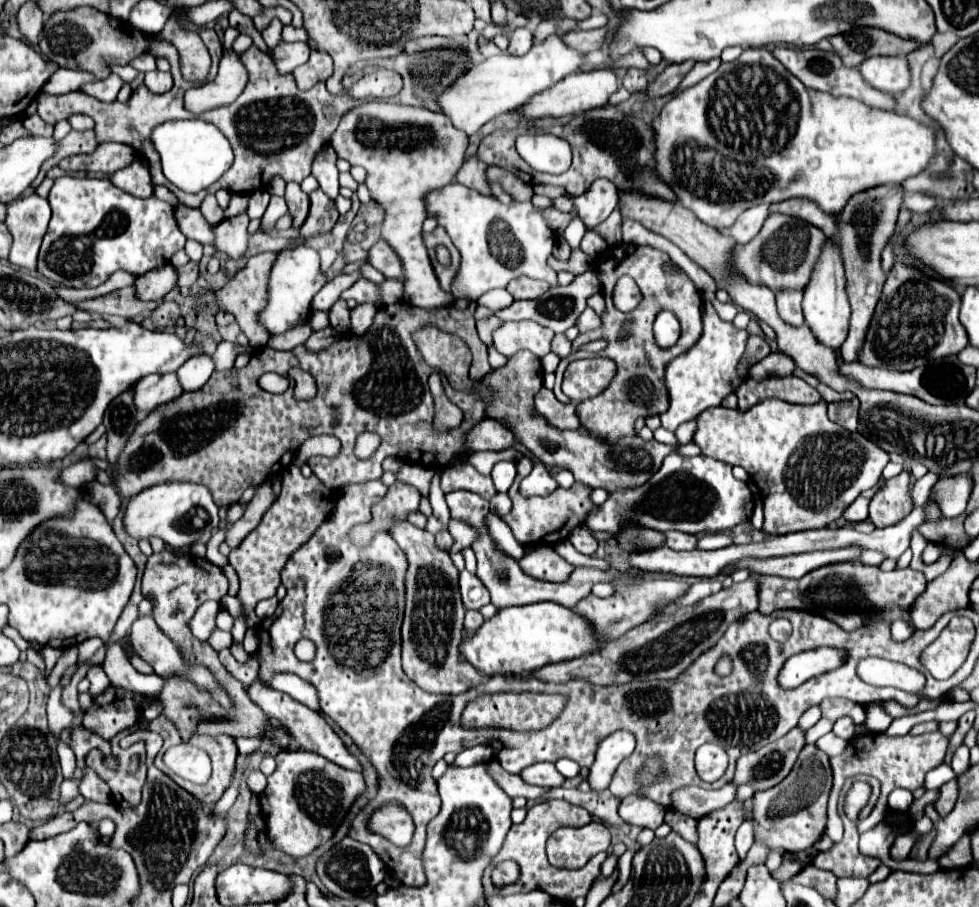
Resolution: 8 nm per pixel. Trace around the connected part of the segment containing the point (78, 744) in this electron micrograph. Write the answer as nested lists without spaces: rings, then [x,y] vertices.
[[[76,727],[72,731],[72,751],[76,753],[76,763],[80,769],[84,769],[84,757],[90,749],[98,749],[98,745],[102,745],[102,737],[98,737],[96,733],[90,733],[84,727]]]

